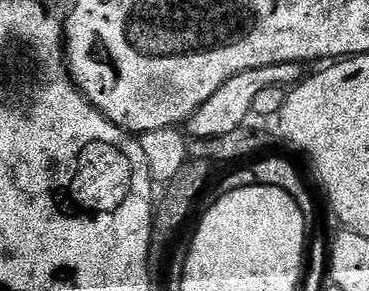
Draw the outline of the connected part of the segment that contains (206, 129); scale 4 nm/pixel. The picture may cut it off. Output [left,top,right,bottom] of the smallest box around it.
[184,62,303,140]

